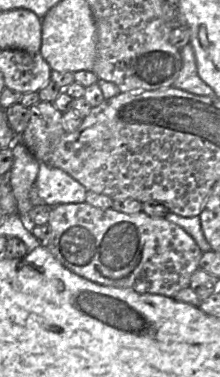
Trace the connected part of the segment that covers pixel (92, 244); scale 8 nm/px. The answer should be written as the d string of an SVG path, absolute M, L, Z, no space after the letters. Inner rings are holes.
M86 202L61 204L51 208L48 224L50 228L49 236L44 241L41 241L41 244L49 250L65 268L92 282L105 286L127 288L138 293L159 294L173 297L181 289L189 287L193 273L199 269L200 258L203 254L194 239L184 229L169 222L165 217L151 217L144 211L135 214L125 214L115 211L113 208L100 209L93 207Z

